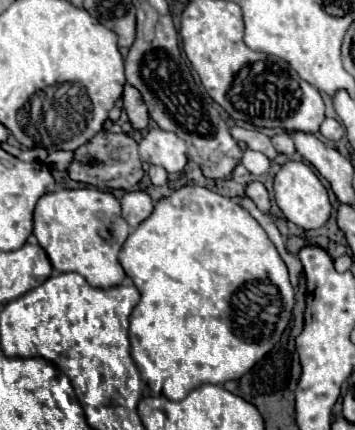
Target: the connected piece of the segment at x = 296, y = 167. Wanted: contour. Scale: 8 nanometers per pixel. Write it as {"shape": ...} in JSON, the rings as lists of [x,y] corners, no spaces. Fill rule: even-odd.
{"shape":[[[286,161],[280,167],[280,171],[274,175],[274,199],[284,217],[302,229],[322,227],[332,211],[324,185],[320,183],[316,171],[304,161]]]}

